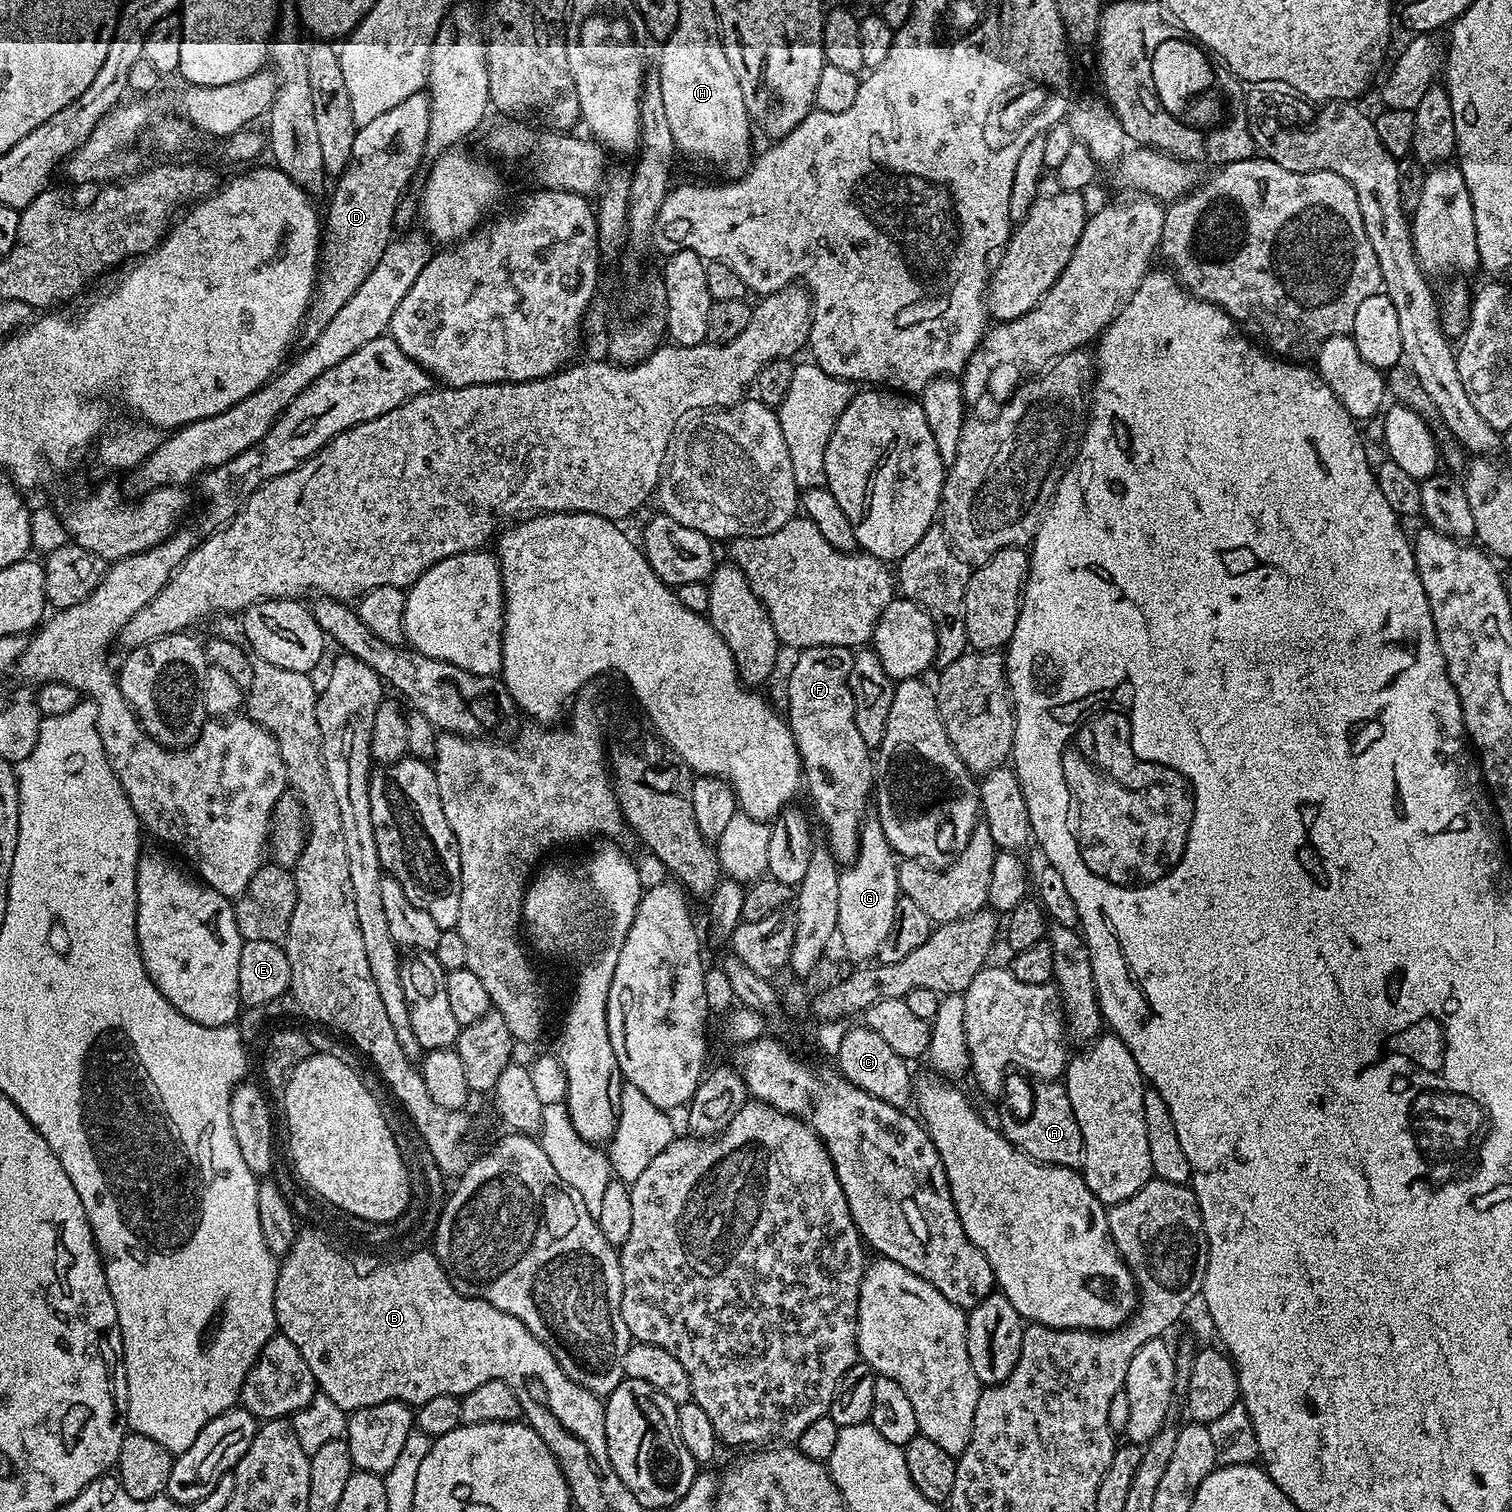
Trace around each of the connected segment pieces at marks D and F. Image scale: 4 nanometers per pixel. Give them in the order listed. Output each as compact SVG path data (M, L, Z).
M427 91L415 92L406 98L406 102L398 102L394 110L386 110L379 118L359 125L354 138L354 150L350 150L350 162L341 176L335 177L336 189L332 192L332 201L328 204L328 220L326 216L326 235L322 240L322 247L318 252L319 272L316 286L312 294L312 301L304 314L302 336L308 342L314 342L326 326L330 326L330 318L354 298L358 286L370 278L370 270L378 266L378 258L382 258L382 250L386 250L388 243L394 239L394 225L396 224L396 210L400 201L405 199L408 187L420 168L420 163L426 160L426 136L430 134L430 102Z
M814 646L800 653L797 664L790 674L786 719L792 729L800 751L802 776L806 781L806 792L816 807L816 816L828 835L827 851L841 865L851 864L860 849L860 833L864 827L866 813L874 796L874 756L858 734L858 722L854 722L854 698L848 683L853 649L842 646Z

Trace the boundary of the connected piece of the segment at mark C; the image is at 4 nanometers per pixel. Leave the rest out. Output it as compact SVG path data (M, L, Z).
M863 1026L849 1027L848 1033L842 1038L842 1046L838 1046L834 1057L835 1063L840 1063L839 1075L854 1086L866 1090L866 1094L874 1094L890 1106L901 1110L907 1109L914 1100L914 1075L910 1069L909 1061L904 1060L890 1045L874 1030Z

